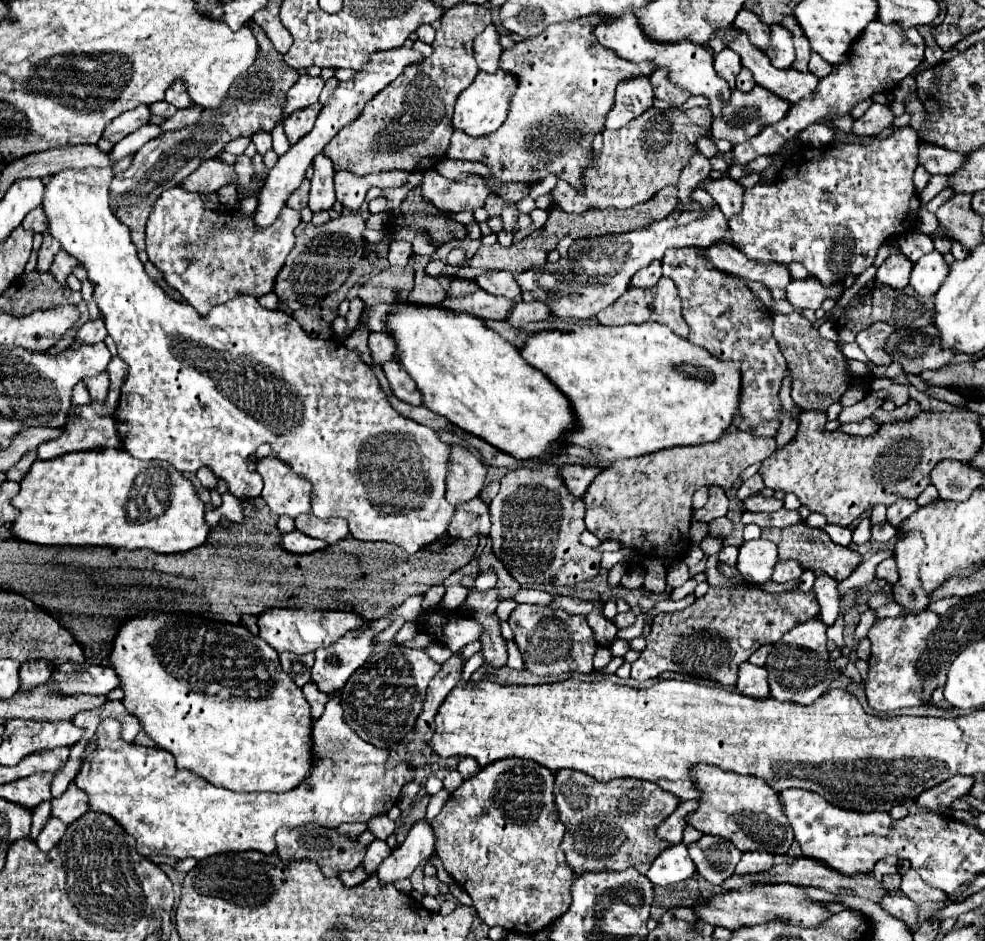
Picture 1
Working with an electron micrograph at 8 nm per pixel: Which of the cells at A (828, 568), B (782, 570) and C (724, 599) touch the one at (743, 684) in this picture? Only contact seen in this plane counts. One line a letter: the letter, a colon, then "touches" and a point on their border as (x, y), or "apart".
A: apart
B: apart
C: touches (737, 673)

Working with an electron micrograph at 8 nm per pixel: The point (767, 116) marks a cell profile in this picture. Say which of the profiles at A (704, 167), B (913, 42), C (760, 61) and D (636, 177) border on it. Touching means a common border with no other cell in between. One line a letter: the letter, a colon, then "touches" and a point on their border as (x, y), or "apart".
A: apart
B: touches (763, 128)
C: touches (774, 93)
D: touches (710, 127)

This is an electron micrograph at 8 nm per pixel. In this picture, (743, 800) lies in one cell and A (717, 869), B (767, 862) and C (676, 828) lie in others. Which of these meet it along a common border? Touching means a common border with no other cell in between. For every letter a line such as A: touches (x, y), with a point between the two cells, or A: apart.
A: touches (725, 839)
B: touches (761, 850)
C: touches (692, 812)

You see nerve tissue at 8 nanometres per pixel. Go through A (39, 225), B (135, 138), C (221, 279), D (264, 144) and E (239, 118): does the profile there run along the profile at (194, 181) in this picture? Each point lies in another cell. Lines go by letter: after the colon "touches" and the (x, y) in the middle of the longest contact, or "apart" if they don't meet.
A: apart
B: apart
C: touches (189, 191)
D: apart
E: touches (198, 167)

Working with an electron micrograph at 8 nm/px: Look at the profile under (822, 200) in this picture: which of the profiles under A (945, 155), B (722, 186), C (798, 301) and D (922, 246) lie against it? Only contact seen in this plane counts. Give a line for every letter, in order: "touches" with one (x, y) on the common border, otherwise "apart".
A: touches (917, 152)
B: touches (741, 207)
C: touches (825, 284)
D: touches (905, 232)

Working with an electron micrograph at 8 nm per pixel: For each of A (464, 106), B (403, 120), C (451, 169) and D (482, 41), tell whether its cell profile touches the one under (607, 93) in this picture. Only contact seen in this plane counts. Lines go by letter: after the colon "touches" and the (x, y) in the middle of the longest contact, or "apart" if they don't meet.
A: touches (507, 109)
B: touches (449, 143)
C: touches (471, 161)
D: touches (500, 58)

